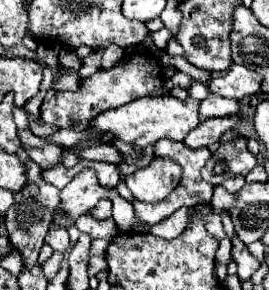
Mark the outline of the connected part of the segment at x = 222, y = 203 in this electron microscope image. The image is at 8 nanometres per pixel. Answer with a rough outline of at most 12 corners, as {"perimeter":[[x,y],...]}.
{"perimeter":[[215,187],[211,207],[213,213],[221,215],[223,211],[235,205],[231,193],[223,187]]}

